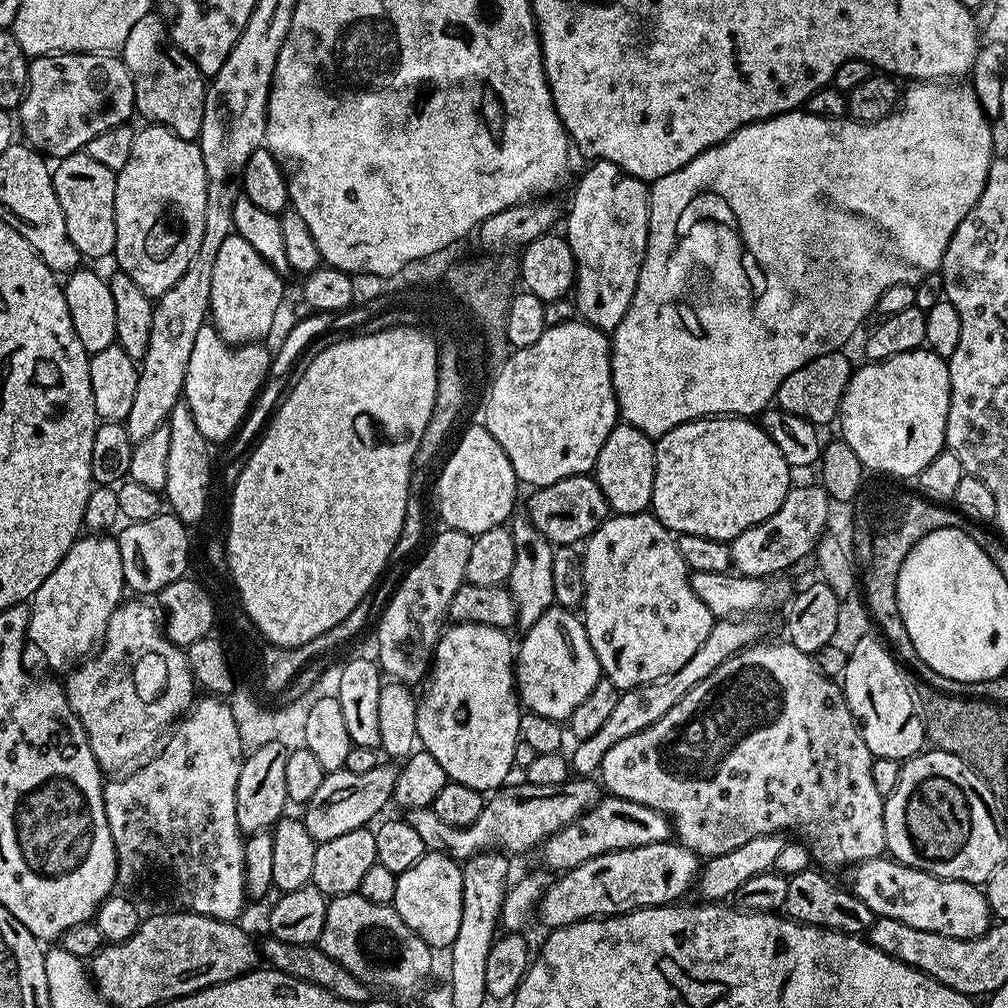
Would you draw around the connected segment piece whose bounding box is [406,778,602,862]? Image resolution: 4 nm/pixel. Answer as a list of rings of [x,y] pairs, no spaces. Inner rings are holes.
[[[569,778],[564,784],[560,785],[532,785],[527,782],[521,782],[517,788],[508,788],[504,786],[495,794],[487,797],[482,814],[478,814],[476,821],[470,826],[459,828],[450,826],[443,818],[438,818],[430,808],[414,808],[407,813],[406,819],[414,830],[418,830],[418,835],[422,837],[425,849],[429,852],[441,852],[443,856],[448,856],[451,860],[463,862],[469,860],[477,852],[485,850],[499,850],[505,854],[512,852],[528,852],[532,847],[543,845],[545,839],[554,835],[558,830],[562,830],[570,822],[574,822],[579,816],[583,816],[595,806],[602,798],[602,788],[595,779],[592,778]]]

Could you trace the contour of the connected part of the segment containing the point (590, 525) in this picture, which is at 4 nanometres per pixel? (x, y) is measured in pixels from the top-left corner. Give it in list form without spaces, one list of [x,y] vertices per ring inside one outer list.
[[[588,474],[562,478],[545,488],[537,488],[531,493],[526,511],[534,526],[554,546],[579,545],[592,535],[599,524],[604,523],[610,515],[606,494],[598,482]]]

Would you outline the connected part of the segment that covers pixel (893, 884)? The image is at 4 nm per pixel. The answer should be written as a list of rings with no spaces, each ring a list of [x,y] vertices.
[[[886,856],[864,860],[851,872],[851,891],[870,907],[875,917],[902,921],[912,928],[958,939],[976,939],[992,925],[988,899],[977,885],[938,879],[926,871],[908,867]]]

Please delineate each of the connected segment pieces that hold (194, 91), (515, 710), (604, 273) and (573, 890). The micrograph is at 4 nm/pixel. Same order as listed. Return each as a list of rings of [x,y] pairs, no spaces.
[[[149,14],[138,18],[138,23],[130,29],[130,35],[124,43],[122,59],[134,82],[136,112],[144,115],[145,121],[160,124],[163,128],[168,128],[174,134],[178,134],[178,138],[199,141],[204,113],[206,77],[198,70],[198,66],[194,66],[191,58],[173,42],[172,35],[168,33],[167,23],[159,15]]]
[[[478,623],[449,625],[437,641],[430,670],[430,684],[417,701],[419,743],[433,755],[455,784],[487,793],[499,789],[515,767],[514,750],[520,743],[522,706],[515,687],[514,644],[500,628]]]
[[[596,160],[589,164],[592,165],[581,174],[572,192],[572,205],[568,208],[566,239],[576,263],[574,303],[579,319],[585,324],[593,324],[605,334],[611,334],[616,331],[618,322],[626,318],[626,310],[630,310],[630,302],[638,286],[640,267],[648,249],[649,185],[626,174],[609,160]]]
[[[679,842],[607,852],[557,875],[556,881],[553,884],[551,881],[544,889],[544,896],[538,905],[538,920],[540,916],[545,929],[551,930],[583,920],[621,916],[639,908],[675,904],[683,901],[688,891],[693,891],[701,869],[701,857]]]

